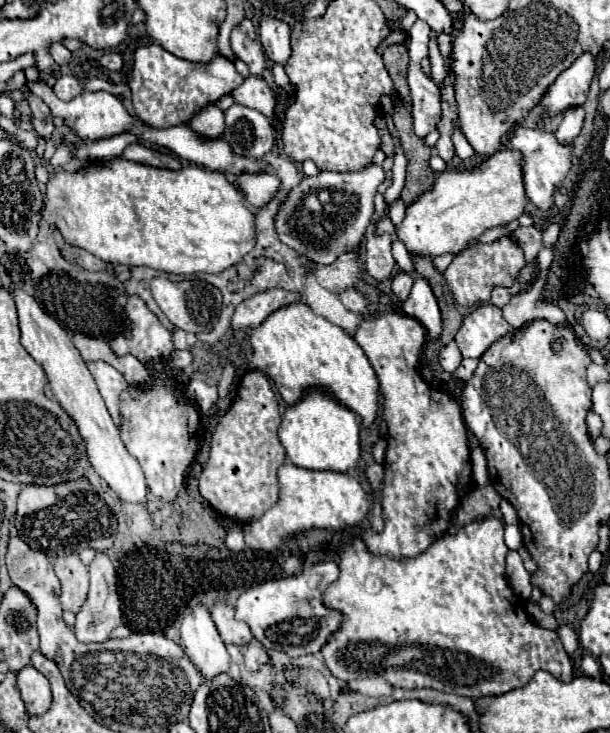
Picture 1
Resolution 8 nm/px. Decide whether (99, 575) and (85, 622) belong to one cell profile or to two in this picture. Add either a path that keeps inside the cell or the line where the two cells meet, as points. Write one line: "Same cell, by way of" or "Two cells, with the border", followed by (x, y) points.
Same cell, by way of (102, 599)

